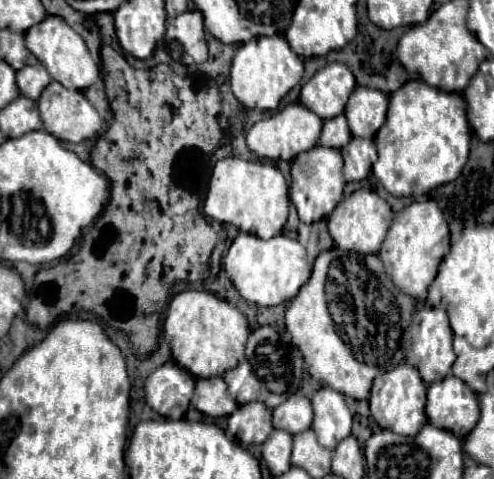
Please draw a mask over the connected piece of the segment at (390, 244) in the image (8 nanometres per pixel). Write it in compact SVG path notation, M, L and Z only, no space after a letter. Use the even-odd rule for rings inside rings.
M414 201L394 217L378 257L382 259L392 283L400 291L408 293L414 299L422 299L420 295L426 297L426 291L438 273L442 257L448 253L448 237L448 223L436 201Z

